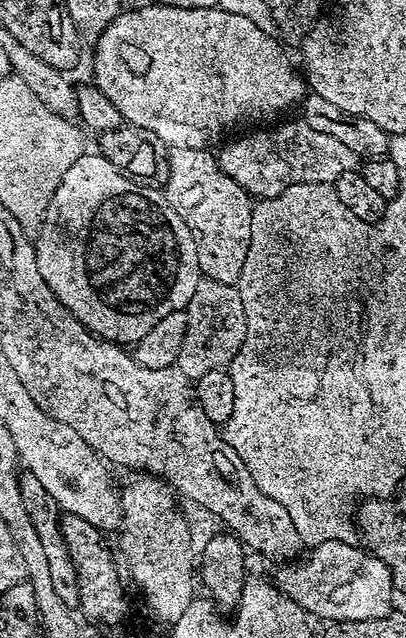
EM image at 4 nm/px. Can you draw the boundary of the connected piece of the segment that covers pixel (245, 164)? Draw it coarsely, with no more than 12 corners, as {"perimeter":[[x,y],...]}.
{"perimeter":[[300,118],[217,153],[251,198],[334,184],[358,156]]}

